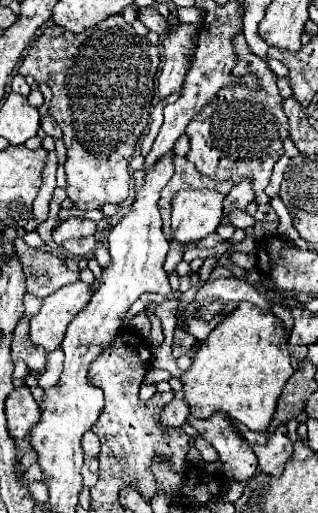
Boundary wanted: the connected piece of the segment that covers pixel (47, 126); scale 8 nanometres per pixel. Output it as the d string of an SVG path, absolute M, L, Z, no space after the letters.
M50 114L44 118L44 122L42 122L42 130L48 134L48 136L52 136L54 140L58 140L60 136L62 136L62 130L60 130L60 126L56 124L56 120L54 118L50 118Z

